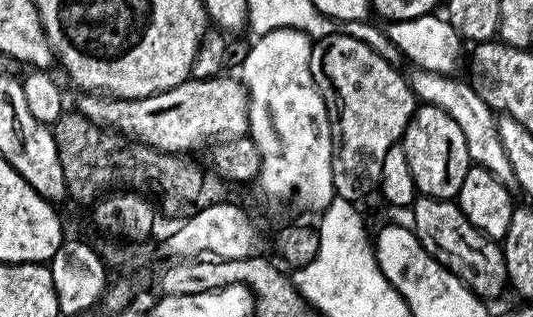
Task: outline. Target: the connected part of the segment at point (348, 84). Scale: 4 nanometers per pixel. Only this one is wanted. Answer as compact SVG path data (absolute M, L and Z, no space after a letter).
M342 33L321 36L312 42L309 69L313 73L313 81L321 97L327 102L327 116L331 122L331 141L335 144L333 189L340 199L360 201L359 199L365 198L370 191L374 192L378 188L385 153L389 153L389 149L402 140L415 112L417 96L411 90L408 76L402 75L396 64L379 56L365 41Z

